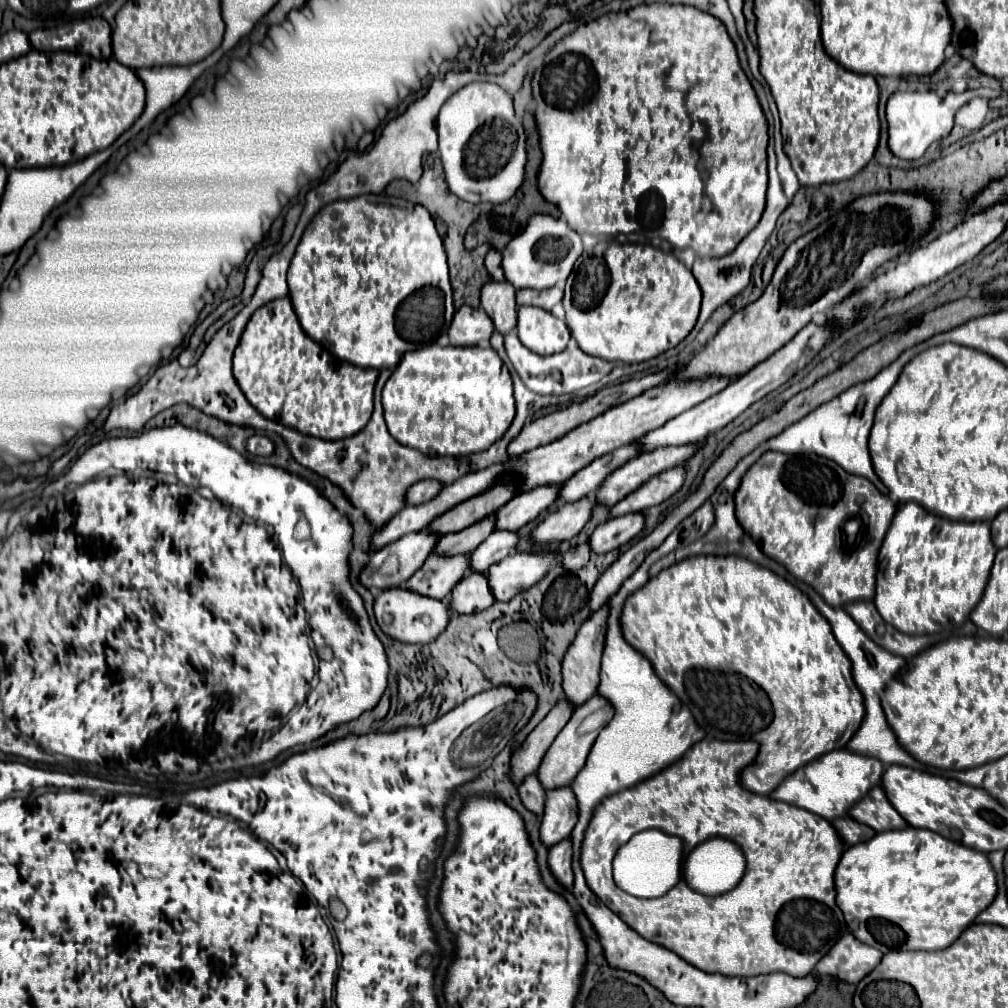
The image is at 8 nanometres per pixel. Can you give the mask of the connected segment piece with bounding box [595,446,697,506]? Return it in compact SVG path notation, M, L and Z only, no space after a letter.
M669 446L631 458L603 480L603 484L595 492L595 502L605 506L617 504L619 500L623 500L623 496L631 494L635 488L639 488L639 484L643 484L651 476L679 466L683 460L695 454L695 450L697 446Z

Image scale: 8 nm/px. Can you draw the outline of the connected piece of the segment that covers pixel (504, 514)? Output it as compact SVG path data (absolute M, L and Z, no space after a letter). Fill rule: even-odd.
M559 484L541 486L511 498L503 508L497 510L495 530L519 530L527 522L535 520L541 512L545 512L551 504L555 504L557 490L559 490Z

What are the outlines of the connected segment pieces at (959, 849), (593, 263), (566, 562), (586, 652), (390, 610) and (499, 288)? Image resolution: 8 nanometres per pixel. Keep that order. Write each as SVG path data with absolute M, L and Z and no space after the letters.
M907 826L905 830L879 832L871 840L847 848L835 870L835 892L847 928L861 942L883 954L889 950L936 951L955 942L977 914L993 902L997 880L987 854L947 840L937 832Z
M599 236L597 238L597 246L589 252L585 252L577 262L575 268L571 270L569 278L567 278L567 286L565 286L565 296L563 296L563 308L567 312L567 326L571 330L571 336L577 340L579 348L583 348L583 352L587 352L589 356L599 356L603 360L611 360L611 362L645 362L651 360L659 354L663 354L665 350L677 346L695 326L697 316L699 316L699 306L701 306L701 288L697 284L697 280L693 278L691 270L685 268L683 262L679 262L671 252L663 252L661 248L655 248L651 244L641 244L639 240L633 240L635 236Z
M579 544L575 548L569 548L565 552L565 556L561 558L561 566L565 570L573 570L573 572L583 568L587 562L589 562L589 548L587 548L587 544Z
M607 604L595 612L587 622L581 624L571 648L567 650L565 658L563 658L563 692L565 692L565 700L569 704L573 704L575 708L579 708L581 704L585 704L599 686L599 668L601 668L601 654L603 654L603 640L605 640L605 618L609 614Z
M389 588L389 590L377 592L373 610L375 610L375 618L381 630L387 632L387 636L391 636L393 640L399 640L405 644L429 644L445 630L449 622L447 602L431 600L409 590L401 590L401 588Z
M487 282L481 288L481 306L491 316L497 332L507 334L517 326L515 288L509 282Z

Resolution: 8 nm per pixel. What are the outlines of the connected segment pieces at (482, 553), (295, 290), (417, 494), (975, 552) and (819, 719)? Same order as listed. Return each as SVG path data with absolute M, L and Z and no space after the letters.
M493 532L475 552L471 552L471 572L485 574L489 566L503 560L515 546L517 534L515 532Z
M365 196L359 198L349 198L349 200L337 200L327 204L323 210L319 210L315 214L315 218L309 222L309 226L305 228L301 242L295 250L295 256L291 260L289 272L287 272L287 282L289 282L289 298L293 302L295 314L299 316L299 324L303 326L303 330L317 342L323 344L323 348L327 348L329 352L337 354L339 358L361 366L361 368L397 368L401 356L409 350L419 350L423 346L429 346L433 342L437 342L441 336L447 334L447 328L451 324L453 318L453 294L451 294L451 284L449 284L449 270L447 270L447 256L443 250L443 240L437 234L435 222L431 218L431 214L419 206L419 204L405 204L405 206L393 206L393 204L373 204L369 202Z
M437 480L417 482L411 486L411 490L407 490L407 504L423 504L423 502L435 498L441 488L443 488L443 484Z
M915 502L901 504L877 556L873 602L883 620L907 634L939 632L941 626L935 620L935 612L955 624L963 624L983 596L993 558L995 546L991 542L989 524L951 522L929 514Z
M691 556L681 560L679 564L673 564L671 568L665 568L659 572L655 578L651 578L643 588L635 590L623 606L621 612L621 634L623 638L639 650L653 666L655 674L667 684L667 688L691 710L693 718L697 724L703 728L703 732L709 738L719 738L719 740L755 740L759 744L759 754L755 760L741 770L741 786L749 788L755 794L771 794L785 776L801 768L803 764L819 758L821 754L827 754L831 750L843 748L851 736L857 732L863 716L865 716L865 706L863 706L863 696L859 688L853 682L851 676L851 662L843 648L837 644L829 622L817 612L817 608L809 602L809 598L799 592L793 584L783 580L781 576L775 576L767 568L761 568L759 564L753 564L747 558L739 556Z

